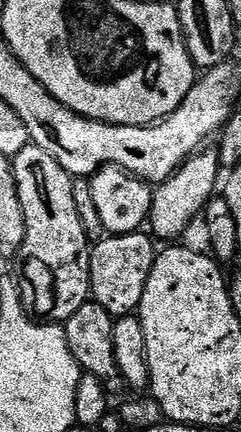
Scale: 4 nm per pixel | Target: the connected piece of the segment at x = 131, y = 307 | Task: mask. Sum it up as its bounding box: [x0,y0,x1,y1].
[88,230,158,318]

